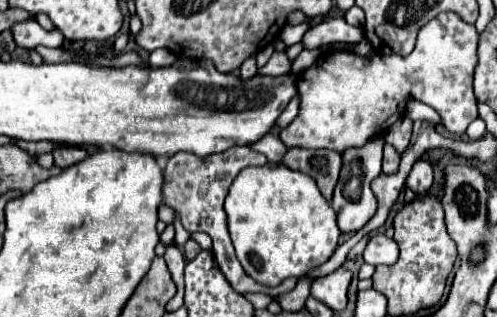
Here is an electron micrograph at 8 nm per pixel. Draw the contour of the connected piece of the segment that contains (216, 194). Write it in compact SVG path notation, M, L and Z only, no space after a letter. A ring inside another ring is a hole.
M233 147L225 153L215 153L211 157L197 157L193 153L175 153L167 167L165 167L165 179L167 179L167 185L163 189L163 195L165 195L165 205L169 205L171 209L175 209L181 217L181 223L183 227L189 231L189 233L195 233L195 231L203 231L211 237L213 241L213 255L215 255L215 261L219 263L221 267L221 273L225 275L225 279L231 283L231 287L237 291L237 293L267 293L267 295L281 295L289 289L293 289L295 281L297 279L287 279L283 281L279 287L267 287L267 285L259 285L255 279L247 277L247 273L243 271L243 267L239 265L239 259L235 257L235 251L233 251L233 243L229 239L229 231L227 231L227 215L223 211L223 201L227 197L227 191L233 183L233 179L237 177L239 171L243 171L245 167L251 167L251 165L265 165L267 163L267 157L263 157L263 153L257 153L249 147Z

